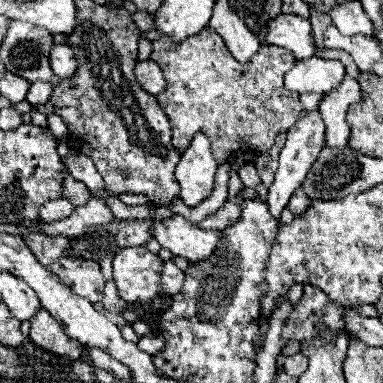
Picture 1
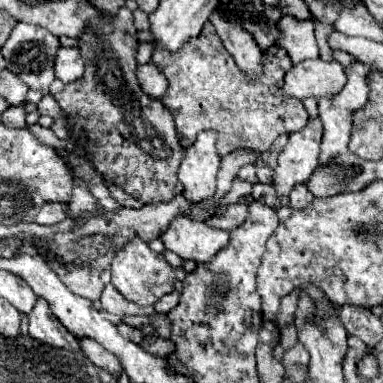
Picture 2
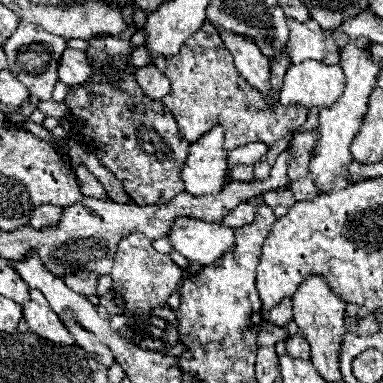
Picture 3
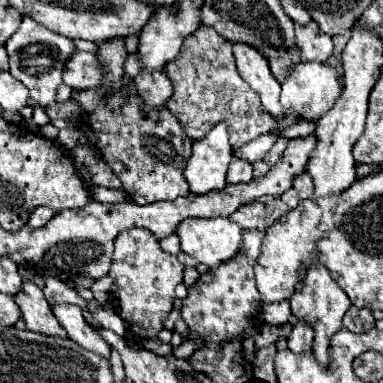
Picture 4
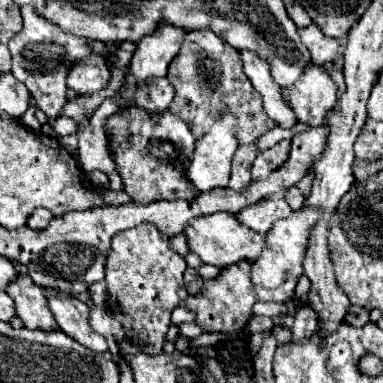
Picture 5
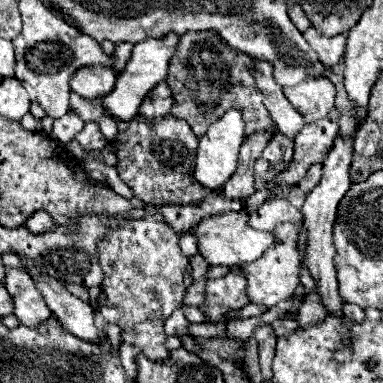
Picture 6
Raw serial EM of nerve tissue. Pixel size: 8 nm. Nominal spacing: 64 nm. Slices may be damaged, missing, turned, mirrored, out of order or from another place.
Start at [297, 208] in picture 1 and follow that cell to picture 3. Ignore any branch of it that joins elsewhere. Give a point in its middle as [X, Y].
[304, 190]

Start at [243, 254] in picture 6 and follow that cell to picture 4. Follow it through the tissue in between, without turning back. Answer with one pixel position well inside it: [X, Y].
[214, 242]

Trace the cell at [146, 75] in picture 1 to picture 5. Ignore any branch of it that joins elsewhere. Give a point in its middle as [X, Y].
[156, 96]

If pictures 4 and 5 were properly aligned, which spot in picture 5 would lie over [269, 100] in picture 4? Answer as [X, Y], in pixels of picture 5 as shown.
[269, 100]

